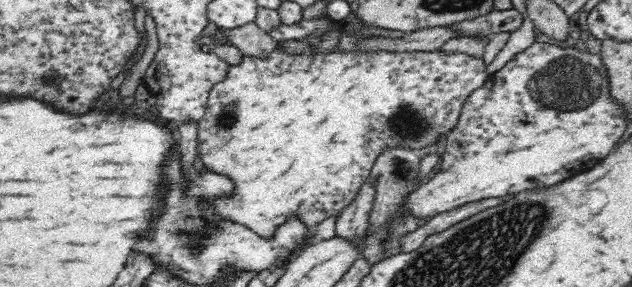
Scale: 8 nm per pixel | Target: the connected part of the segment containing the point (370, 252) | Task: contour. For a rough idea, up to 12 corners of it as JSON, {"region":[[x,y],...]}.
{"region":[[387,149],[374,183],[360,258],[375,265],[401,253],[421,216],[407,197],[423,183],[422,154]]}

